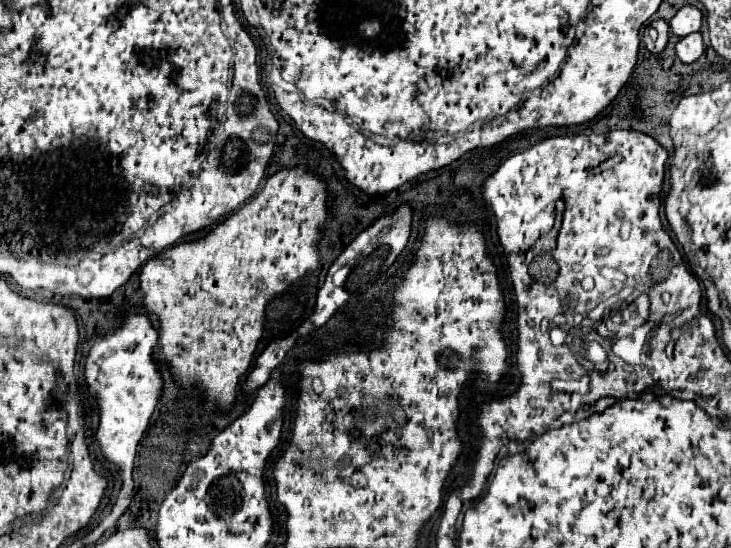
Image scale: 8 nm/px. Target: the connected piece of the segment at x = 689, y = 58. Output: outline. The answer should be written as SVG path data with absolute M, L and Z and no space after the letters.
M693 32L693 34L689 34L689 36L683 36L683 38L677 42L677 56L679 56L679 60L685 62L685 64L695 62L703 52L705 52L705 48L703 48L701 32Z

